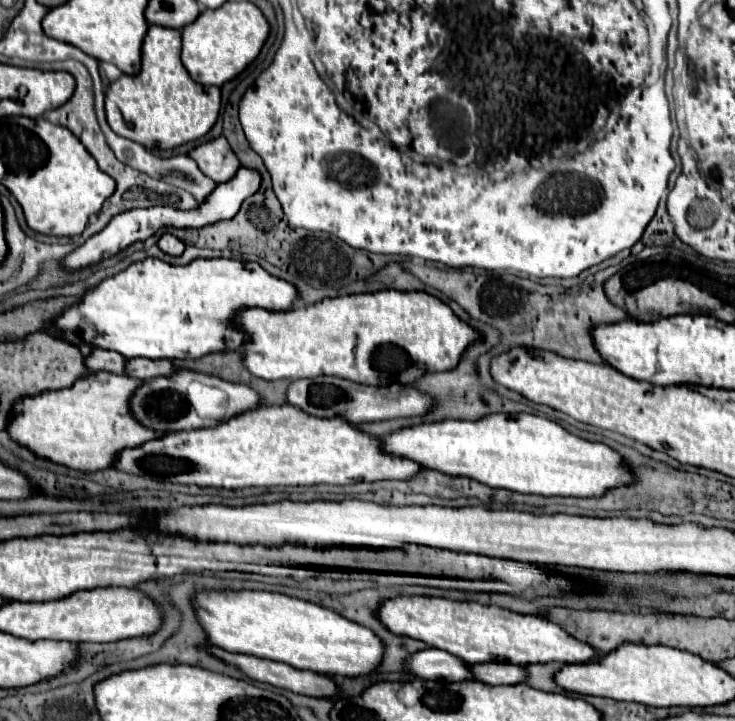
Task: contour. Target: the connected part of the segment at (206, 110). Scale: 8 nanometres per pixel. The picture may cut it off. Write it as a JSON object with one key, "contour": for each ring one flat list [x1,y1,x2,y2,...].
{"contour":[[148,26,148,32,142,42,142,68,138,74,128,76,122,74,118,80,114,80,106,90,106,120,110,128,132,142,138,142,146,148,176,148,186,142,202,138,216,122,220,112,220,88,216,86,202,86,196,84,188,72,182,68,180,62,180,30,174,28,160,28,160,26]]}

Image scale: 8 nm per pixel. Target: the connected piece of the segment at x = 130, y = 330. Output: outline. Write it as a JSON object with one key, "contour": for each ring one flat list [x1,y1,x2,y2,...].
{"contour":[[146,258,130,264,126,270,88,288,78,304,58,314,52,324,44,324,44,332,56,340,64,340,76,348,90,346,114,350,124,358,168,358,168,360,196,360,218,350,238,350,246,336,232,328,230,320,236,310,244,306,260,306,268,310,286,310,296,300,292,284,270,276,258,262,238,262,226,258,192,260,186,266,172,266,158,258]]}

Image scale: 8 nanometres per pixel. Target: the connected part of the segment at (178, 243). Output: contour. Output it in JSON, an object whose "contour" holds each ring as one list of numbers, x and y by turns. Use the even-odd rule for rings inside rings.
{"contour":[[164,234,160,240,158,240,158,248,166,254,172,254,172,256,180,256,184,252,184,242,180,238,176,238,174,234]]}

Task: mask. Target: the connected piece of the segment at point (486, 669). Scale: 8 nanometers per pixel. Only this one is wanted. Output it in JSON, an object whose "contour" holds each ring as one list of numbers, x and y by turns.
{"contour":[[484,662,484,664,472,664,470,672,474,680,480,680,484,684,520,684,524,680,524,670,516,664,498,664,498,662]]}

